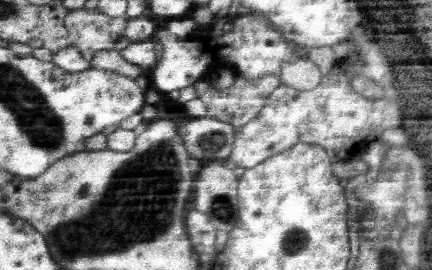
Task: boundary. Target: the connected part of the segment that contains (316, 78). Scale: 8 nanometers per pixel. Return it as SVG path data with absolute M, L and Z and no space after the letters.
M305 57L291 61L280 61L279 71L283 84L299 90L310 90L319 85L321 79L320 68Z

